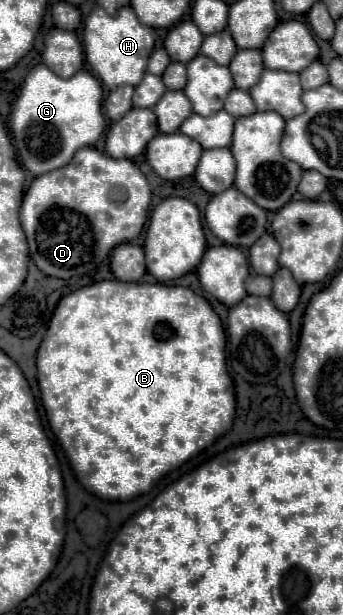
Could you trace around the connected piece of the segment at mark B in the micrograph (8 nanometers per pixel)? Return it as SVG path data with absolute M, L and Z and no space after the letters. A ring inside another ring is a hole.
M99 281L93 285L87 285L83 289L77 289L69 295L65 295L49 323L49 329L45 333L45 339L39 345L37 351L37 381L41 389L41 399L43 407L47 411L47 419L51 425L51 431L59 439L61 447L65 449L71 467L83 487L87 491L93 491L95 495L109 499L109 501L129 501L143 495L151 489L151 485L163 477L165 473L181 467L185 461L189 461L193 455L201 453L205 447L215 440L225 435L233 425L235 417L235 389L233 381L227 373L227 361L225 361L225 331L221 327L221 319L213 311L211 303L193 293L187 287L177 287L177 285L163 285L163 283L123 283L123 281ZM209 345L219 345L215 349L209 349Z

